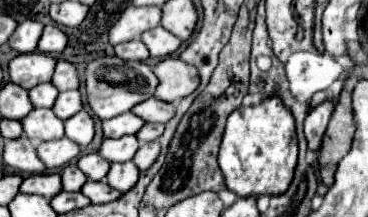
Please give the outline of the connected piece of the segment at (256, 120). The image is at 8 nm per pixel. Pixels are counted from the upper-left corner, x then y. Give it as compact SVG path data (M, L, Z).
M265 98L257 106L237 108L225 126L219 166L225 176L227 190L235 192L239 198L249 196L279 196L291 186L293 172L297 164L297 136L295 120L291 112L283 106L281 98Z

